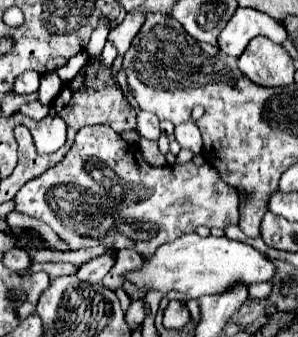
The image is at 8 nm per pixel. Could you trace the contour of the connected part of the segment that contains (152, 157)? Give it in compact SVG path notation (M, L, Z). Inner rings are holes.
M142 137L142 139L140 139L140 151L142 151L142 155L146 157L146 161L148 161L150 165L158 165L158 167L164 167L164 165L166 165L166 159L164 159L164 155L160 153L156 141L148 141L148 139Z

